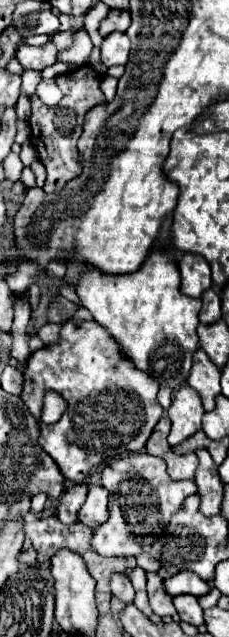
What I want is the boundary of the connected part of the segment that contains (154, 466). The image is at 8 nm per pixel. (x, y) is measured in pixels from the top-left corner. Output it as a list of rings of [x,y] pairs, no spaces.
[[[129,454],[107,464],[101,472],[103,486],[109,490],[109,518],[95,528],[91,546],[101,556],[135,558],[145,544],[153,544],[161,530],[167,528],[171,516],[181,508],[187,496],[197,494],[197,484],[191,480],[175,482],[169,478],[163,460],[149,454]]]

